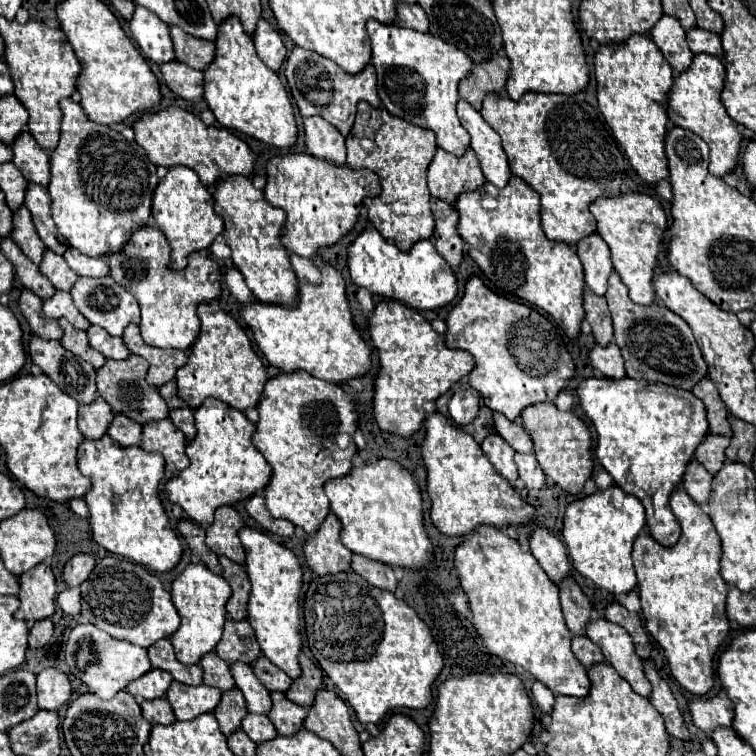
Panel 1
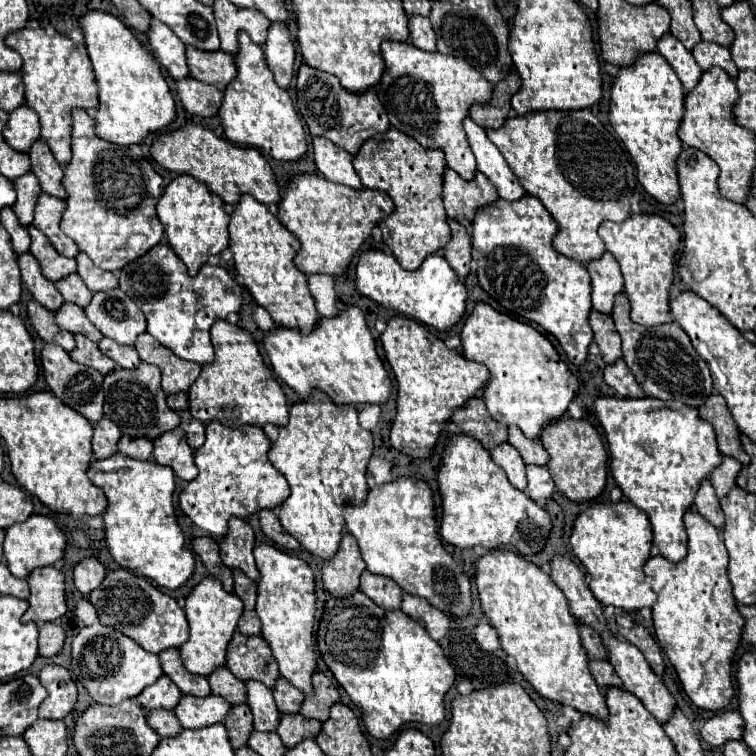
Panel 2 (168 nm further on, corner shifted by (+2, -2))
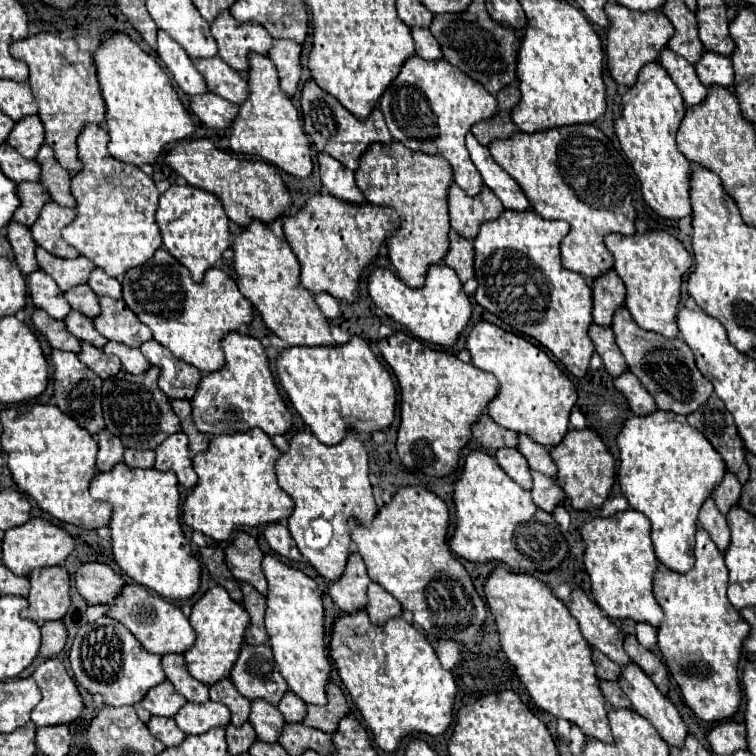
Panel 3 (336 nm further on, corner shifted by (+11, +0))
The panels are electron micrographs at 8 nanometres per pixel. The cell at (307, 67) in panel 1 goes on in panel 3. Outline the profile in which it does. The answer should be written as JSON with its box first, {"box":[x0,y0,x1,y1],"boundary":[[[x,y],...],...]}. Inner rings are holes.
{"box":[302,81,392,171],"boundary":[[[308,81],[302,89],[302,117],[312,147],[318,153],[328,153],[352,171],[358,169],[360,157],[368,151],[372,143],[392,143],[392,135],[384,123],[384,115],[380,113],[380,109],[374,109],[368,119],[360,121],[350,115],[348,109],[344,109],[332,95],[322,91],[314,81]]]}

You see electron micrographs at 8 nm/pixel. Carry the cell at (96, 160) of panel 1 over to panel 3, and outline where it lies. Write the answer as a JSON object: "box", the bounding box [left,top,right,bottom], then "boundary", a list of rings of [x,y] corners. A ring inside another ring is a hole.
{"box":[62,123,162,277],"boundary":[[[88,123],[78,137],[78,155],[84,169],[72,177],[72,195],[76,197],[76,219],[62,229],[66,243],[104,269],[110,277],[122,277],[132,267],[144,265],[156,249],[162,247],[162,235],[156,223],[158,189],[140,167],[126,165],[108,155],[108,133]]]}

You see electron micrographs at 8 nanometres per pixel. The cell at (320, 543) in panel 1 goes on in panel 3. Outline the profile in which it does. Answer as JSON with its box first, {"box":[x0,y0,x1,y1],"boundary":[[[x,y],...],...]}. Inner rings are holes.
{"box":[328,553,368,613],"boundary":[[[352,553],[346,565],[344,575],[328,585],[328,593],[332,601],[344,611],[344,613],[356,613],[364,611],[368,607],[368,573],[364,569],[364,561],[358,553]]]}

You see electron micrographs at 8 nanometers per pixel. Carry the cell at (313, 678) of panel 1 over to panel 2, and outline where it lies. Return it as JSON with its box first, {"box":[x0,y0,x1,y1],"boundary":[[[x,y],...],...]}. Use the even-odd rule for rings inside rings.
{"box":[301,669,339,721],"boundary":[[[319,669],[313,673],[311,677],[313,681],[313,693],[305,695],[303,705],[301,705],[301,715],[317,719],[317,721],[325,721],[329,717],[329,707],[339,701],[339,689],[337,685]]]}

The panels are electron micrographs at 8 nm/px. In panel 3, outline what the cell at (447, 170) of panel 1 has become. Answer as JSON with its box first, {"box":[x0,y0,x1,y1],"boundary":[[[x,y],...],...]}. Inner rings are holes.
{"box":[448,183,504,239],"boundary":[[[452,183],[450,187],[448,205],[452,229],[464,239],[474,239],[482,223],[498,219],[504,211],[502,203],[496,199],[496,195],[492,195],[488,187],[484,187],[476,197],[468,197],[456,183]]]}

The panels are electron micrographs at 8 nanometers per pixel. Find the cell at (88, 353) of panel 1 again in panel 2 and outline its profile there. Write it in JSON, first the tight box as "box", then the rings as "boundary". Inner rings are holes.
{"box":[69,335,115,373],"boundary":[[[75,335],[75,343],[77,343],[77,347],[69,353],[69,357],[73,359],[73,361],[77,361],[77,363],[81,363],[81,365],[87,365],[87,367],[93,367],[93,369],[97,369],[99,373],[111,373],[113,369],[115,369],[115,361],[113,359],[109,359],[109,357],[105,357],[101,351],[99,351],[99,347],[97,347],[97,343],[93,343],[93,341],[89,341],[87,337],[83,337],[83,335]]]}

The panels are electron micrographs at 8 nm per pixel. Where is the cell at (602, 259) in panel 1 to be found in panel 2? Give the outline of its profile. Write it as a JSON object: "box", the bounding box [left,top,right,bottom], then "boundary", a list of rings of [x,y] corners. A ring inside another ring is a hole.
{"box":[587,251,623,313],"boundary":[[[605,251],[601,259],[587,263],[587,271],[591,275],[591,287],[593,287],[591,291],[593,309],[601,313],[611,313],[613,299],[623,289],[621,269],[615,257],[609,251]]]}

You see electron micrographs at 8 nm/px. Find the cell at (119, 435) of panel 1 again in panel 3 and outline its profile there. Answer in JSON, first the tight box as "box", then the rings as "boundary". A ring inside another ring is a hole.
{"box":[124,449,156,469],"boundary":[[[126,449],[124,453],[124,463],[132,469],[152,469],[154,467],[156,453],[154,451],[134,451]]]}

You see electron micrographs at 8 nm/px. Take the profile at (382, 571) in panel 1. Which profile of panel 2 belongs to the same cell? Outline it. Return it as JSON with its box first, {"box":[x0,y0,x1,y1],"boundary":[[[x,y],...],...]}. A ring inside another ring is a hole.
{"box":[361,569,401,611],"boundary":[[[365,569],[365,573],[361,575],[361,591],[373,601],[377,601],[377,605],[387,611],[401,607],[401,589],[389,577],[373,575]]]}

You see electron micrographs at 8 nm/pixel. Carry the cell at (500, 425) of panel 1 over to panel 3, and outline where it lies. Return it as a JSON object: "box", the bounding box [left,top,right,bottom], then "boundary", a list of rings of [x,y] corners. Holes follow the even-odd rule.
{"box":[518,435,556,479],"boundary":[[[518,435],[520,437],[520,445],[518,445],[518,451],[528,459],[530,463],[530,469],[532,471],[540,471],[552,479],[556,479],[556,465],[550,457],[550,451],[536,443],[534,439],[530,439],[528,435]]]}

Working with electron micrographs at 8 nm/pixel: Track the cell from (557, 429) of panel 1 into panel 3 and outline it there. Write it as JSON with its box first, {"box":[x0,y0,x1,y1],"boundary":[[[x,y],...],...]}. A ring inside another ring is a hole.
{"box":[550,429,616,511],"boundary":[[[592,429],[568,431],[568,435],[562,439],[560,445],[556,445],[550,451],[550,455],[558,467],[558,485],[564,489],[574,509],[584,511],[588,507],[600,507],[606,501],[614,485],[616,461],[608,451],[608,447]]]}

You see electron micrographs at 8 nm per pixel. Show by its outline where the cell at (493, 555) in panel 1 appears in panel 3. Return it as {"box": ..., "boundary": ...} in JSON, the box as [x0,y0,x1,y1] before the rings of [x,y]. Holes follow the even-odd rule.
{"box":[484,569,614,743],"boundary":[[[494,569],[484,585],[486,601],[496,617],[500,645],[534,703],[554,717],[566,719],[582,729],[586,737],[614,743],[608,711],[592,663],[592,647],[578,629],[578,621],[552,589],[534,575]]]}

